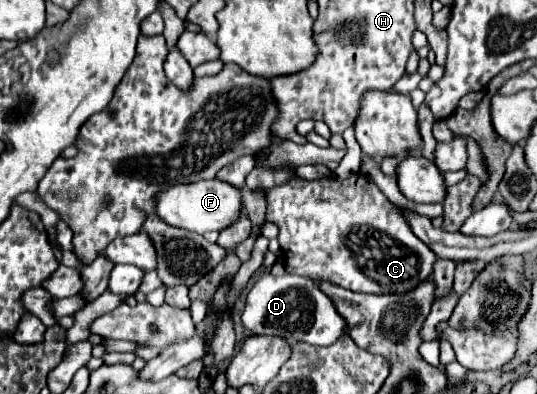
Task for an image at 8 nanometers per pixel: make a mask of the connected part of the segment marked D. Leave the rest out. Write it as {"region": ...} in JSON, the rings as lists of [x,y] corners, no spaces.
{"region":[[[262,276],[248,292],[248,306],[244,308],[242,322],[254,334],[282,336],[288,344],[308,342],[314,346],[330,346],[344,332],[344,318],[336,312],[332,300],[318,288],[314,278],[308,276]]]}

